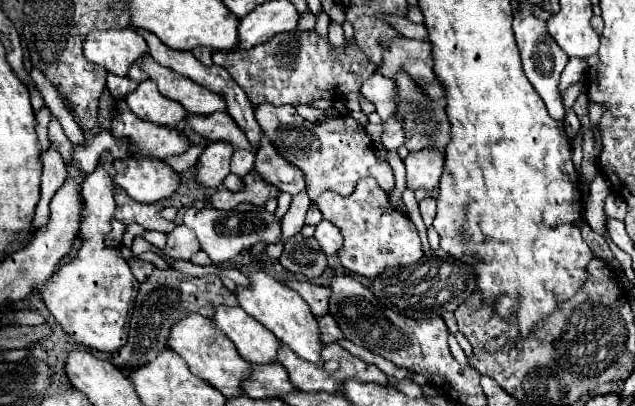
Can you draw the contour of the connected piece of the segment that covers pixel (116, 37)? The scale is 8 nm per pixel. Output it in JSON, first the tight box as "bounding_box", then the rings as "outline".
{"bounding_box":[84,28,146,76],"outline":[[[132,28],[96,30],[84,42],[84,56],[116,76],[126,76],[128,68],[146,52],[146,40]]]}

